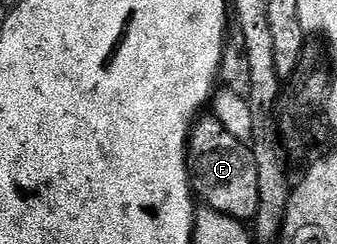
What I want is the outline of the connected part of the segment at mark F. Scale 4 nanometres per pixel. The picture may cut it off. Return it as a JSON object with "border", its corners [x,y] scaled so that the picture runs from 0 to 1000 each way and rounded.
{"border":[[[608,467],[576,504],[561,549],[561,697],[576,791],[605,848],[650,861],[718,910],[748,906],[769,861],[769,713],[751,611],[665,525],[662,500]]]}

